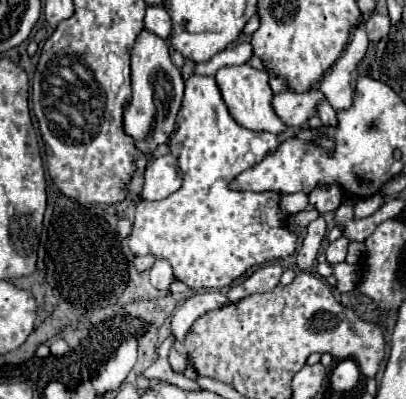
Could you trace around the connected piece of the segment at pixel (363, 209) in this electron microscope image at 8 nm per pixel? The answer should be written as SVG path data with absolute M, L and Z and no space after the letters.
M375 194L371 198L365 198L365 200L359 200L355 204L355 218L367 218L371 214L375 214L385 202L385 196L383 194Z

